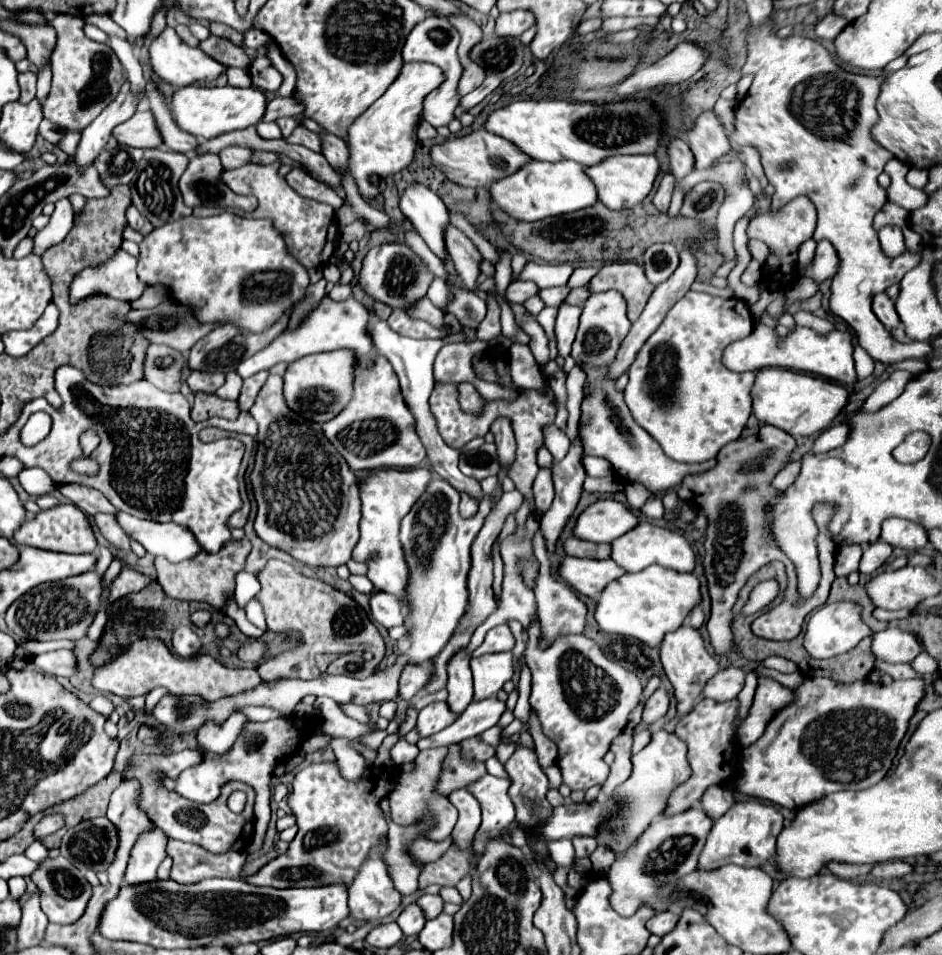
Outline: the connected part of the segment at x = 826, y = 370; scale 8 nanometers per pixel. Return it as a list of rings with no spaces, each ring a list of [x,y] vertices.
[[[757,323],[749,337],[739,339],[725,349],[723,365],[727,365],[727,369],[737,371],[737,373],[743,373],[743,371],[755,373],[765,367],[783,367],[783,369],[793,369],[793,371],[815,373],[819,377],[825,377],[825,379],[831,379],[831,381],[837,381],[843,385],[855,383],[851,333],[839,331],[839,329],[833,329],[825,335],[821,335],[809,327],[797,327],[787,335],[787,339],[783,343],[779,343],[775,329],[771,329],[763,323]]]

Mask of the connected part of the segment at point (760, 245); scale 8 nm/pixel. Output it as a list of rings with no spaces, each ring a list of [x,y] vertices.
[[[749,239],[749,241],[747,241],[747,249],[749,249],[749,253],[753,255],[753,259],[757,259],[759,263],[763,263],[763,261],[767,259],[767,253],[769,253],[769,249],[767,249],[767,245],[765,245],[763,241]]]

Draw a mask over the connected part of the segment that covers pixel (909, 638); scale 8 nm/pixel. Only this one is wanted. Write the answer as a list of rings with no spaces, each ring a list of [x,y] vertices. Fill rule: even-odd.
[[[883,629],[873,635],[873,655],[889,663],[911,663],[921,651],[923,645],[917,641],[915,633],[903,629]]]

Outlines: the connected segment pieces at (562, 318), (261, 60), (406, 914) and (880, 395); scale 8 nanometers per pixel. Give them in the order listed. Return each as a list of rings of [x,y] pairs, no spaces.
[[[563,303],[559,307],[555,335],[557,335],[557,349],[559,349],[561,357],[567,357],[571,353],[571,343],[573,343],[575,333],[577,333],[579,317],[581,317],[581,307],[567,305],[567,303]]]
[[[257,55],[249,67],[253,85],[257,85],[265,93],[273,93],[281,85],[281,73],[275,73],[271,61],[263,55]]]
[[[411,903],[407,905],[407,909],[399,915],[397,919],[397,925],[401,927],[401,931],[409,937],[409,935],[415,935],[423,929],[425,925],[425,917],[423,917],[423,911],[417,907],[417,903]]]
[[[893,371],[889,375],[889,379],[885,379],[883,383],[879,383],[875,387],[875,391],[867,397],[867,401],[863,403],[863,411],[867,413],[875,413],[879,409],[883,409],[885,405],[889,405],[895,397],[899,397],[907,385],[907,381],[911,379],[911,373],[909,371]]]

